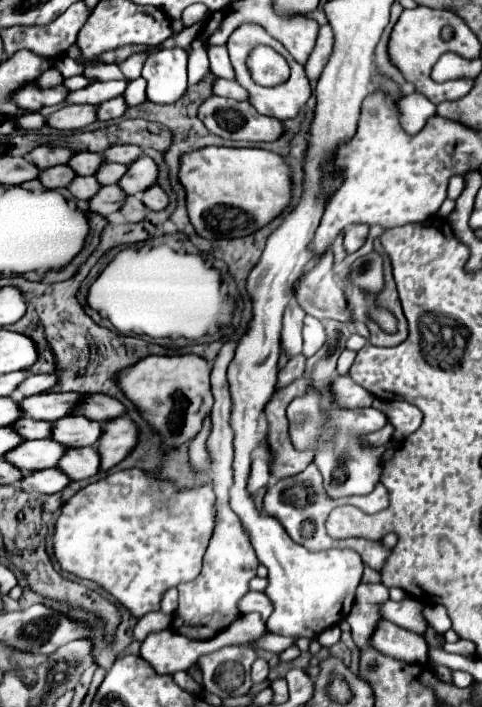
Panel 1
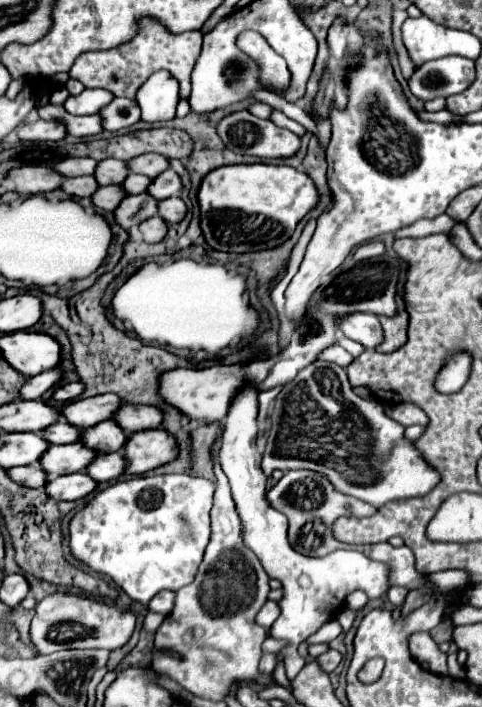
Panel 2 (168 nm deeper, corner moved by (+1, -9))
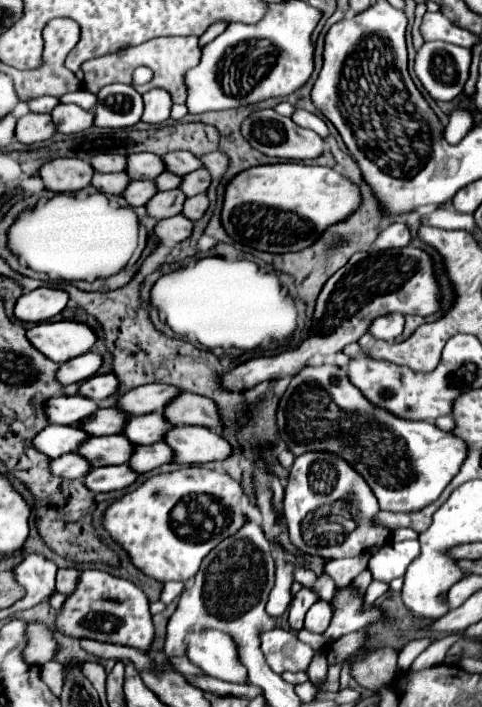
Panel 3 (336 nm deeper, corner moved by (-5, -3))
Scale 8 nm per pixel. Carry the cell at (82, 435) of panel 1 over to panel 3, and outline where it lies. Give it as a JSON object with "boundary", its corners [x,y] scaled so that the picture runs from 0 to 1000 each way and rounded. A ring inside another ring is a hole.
{"boundary":[[[328,581],[295,590],[270,590],[270,601],[261,601],[257,615],[270,618],[270,624],[282,624],[282,629],[311,629],[336,624],[353,607],[353,595],[336,587],[336,581]]]}

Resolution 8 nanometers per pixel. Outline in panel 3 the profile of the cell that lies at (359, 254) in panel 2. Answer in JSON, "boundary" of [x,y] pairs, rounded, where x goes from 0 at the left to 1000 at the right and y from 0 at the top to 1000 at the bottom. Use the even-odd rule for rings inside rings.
{"boundary":[[[817,315],[801,327],[793,327],[780,338],[784,352],[813,352],[813,349],[842,349],[855,341],[855,330],[842,315]]]}

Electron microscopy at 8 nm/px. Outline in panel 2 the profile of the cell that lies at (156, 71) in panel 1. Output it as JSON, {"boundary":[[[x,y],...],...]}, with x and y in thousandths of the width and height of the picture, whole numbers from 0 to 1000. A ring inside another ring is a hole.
{"boundary":[[[324,100],[295,117],[282,143],[295,154],[295,171],[328,174],[361,168],[373,143],[369,115],[349,100]]]}

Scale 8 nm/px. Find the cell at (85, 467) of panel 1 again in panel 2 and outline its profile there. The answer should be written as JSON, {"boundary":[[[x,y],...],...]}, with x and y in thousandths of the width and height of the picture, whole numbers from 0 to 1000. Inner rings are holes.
{"boundary":[[[249,638],[224,641],[224,644],[199,644],[199,649],[174,663],[174,669],[187,678],[195,678],[199,683],[245,678],[257,669],[257,649],[253,649]]]}

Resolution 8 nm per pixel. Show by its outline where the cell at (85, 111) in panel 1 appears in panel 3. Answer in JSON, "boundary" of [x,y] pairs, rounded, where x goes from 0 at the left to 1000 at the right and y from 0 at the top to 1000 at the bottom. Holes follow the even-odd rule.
{"boundary":[[[58,160],[37,168],[33,174],[33,197],[46,205],[71,205],[104,197],[116,188],[112,174],[104,163],[83,163],[83,160]]]}

